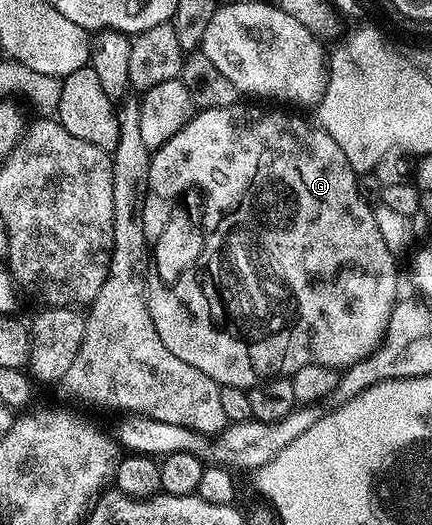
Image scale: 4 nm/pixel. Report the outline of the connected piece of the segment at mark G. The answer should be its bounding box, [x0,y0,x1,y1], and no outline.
[143,103,399,390]

